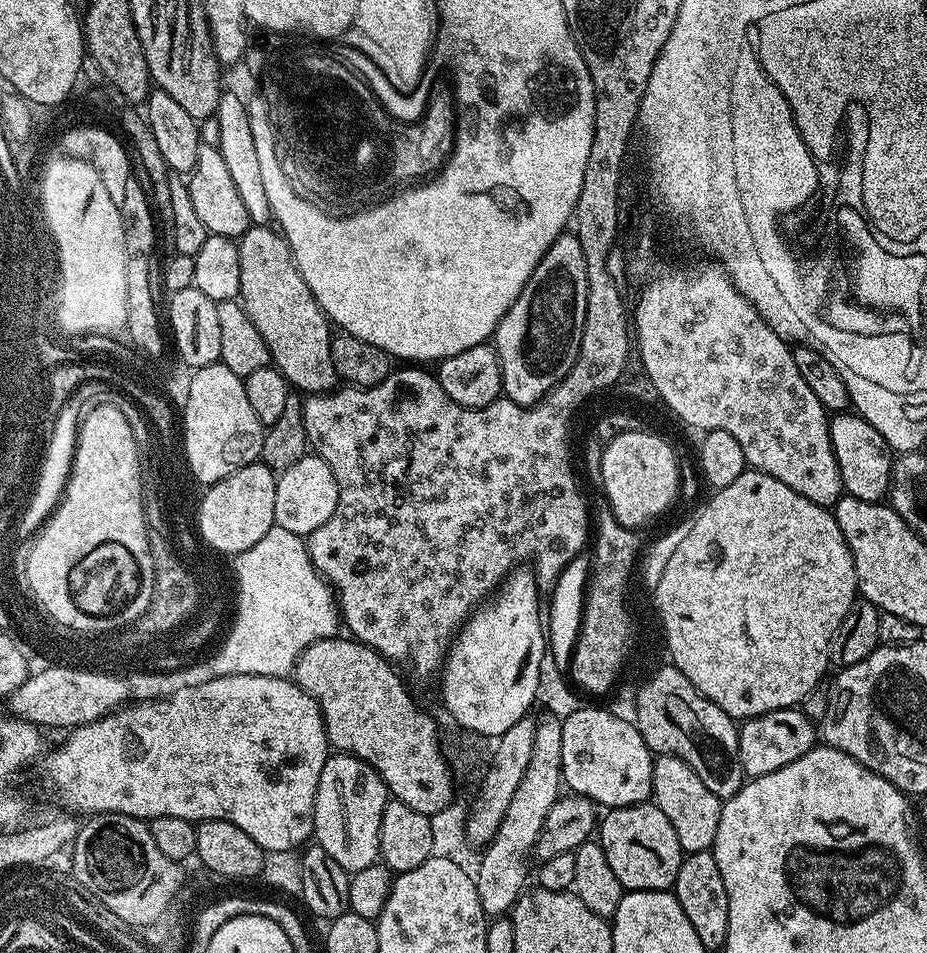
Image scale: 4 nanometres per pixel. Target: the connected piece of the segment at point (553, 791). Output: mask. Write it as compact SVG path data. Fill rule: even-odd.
M540 744L540 748L532 748L530 762L522 774L522 782L518 782L518 790L514 790L514 798L510 798L502 826L483 851L484 858L476 872L474 868L478 898L482 902L485 917L500 918L515 908L516 901L525 891L524 883L528 880L524 858L535 847L540 833L545 831L550 810L561 795L562 773L556 766L556 744Z

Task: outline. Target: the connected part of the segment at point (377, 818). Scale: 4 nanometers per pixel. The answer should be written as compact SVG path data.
M351 754L329 755L318 778L314 802L315 843L348 873L366 870L366 866L377 863L380 854L382 814L389 799L388 787L372 765Z

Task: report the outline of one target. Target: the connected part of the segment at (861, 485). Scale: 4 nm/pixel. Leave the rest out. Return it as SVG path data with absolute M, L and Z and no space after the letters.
M836 414L831 417L832 449L840 467L844 492L868 504L883 501L889 495L894 475L894 453L888 443L858 414Z

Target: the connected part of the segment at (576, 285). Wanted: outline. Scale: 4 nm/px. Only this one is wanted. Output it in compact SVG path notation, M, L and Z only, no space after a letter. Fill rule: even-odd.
M574 234L559 236L538 262L532 277L526 282L522 294L502 317L494 333L494 347L500 356L500 369L504 374L503 395L521 406L536 406L570 374L580 357L582 346L582 326L586 318L586 258L582 246Z

